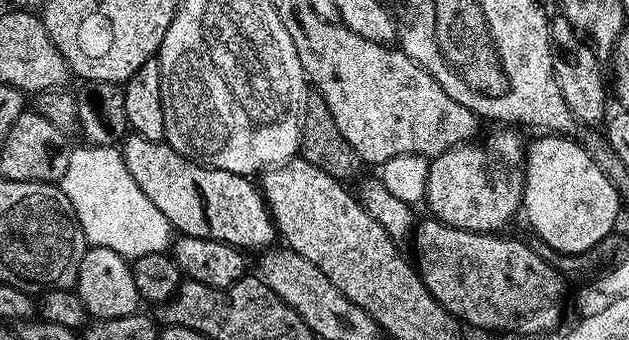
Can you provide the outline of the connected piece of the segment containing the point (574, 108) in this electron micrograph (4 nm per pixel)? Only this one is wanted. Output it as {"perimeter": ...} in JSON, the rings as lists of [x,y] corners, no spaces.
{"perimeter":[[[562,16],[552,17],[551,23],[551,48],[555,55],[555,79],[561,88],[561,94],[567,104],[569,104],[569,112],[575,117],[576,123],[587,126],[595,126],[599,121],[602,123],[608,117],[607,110],[607,94],[609,98],[609,86],[603,83],[603,70],[599,67],[601,61],[600,55],[594,46],[587,41],[586,37],[580,36],[575,27],[572,26],[568,18]]]}

